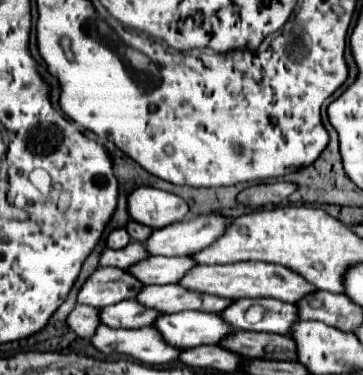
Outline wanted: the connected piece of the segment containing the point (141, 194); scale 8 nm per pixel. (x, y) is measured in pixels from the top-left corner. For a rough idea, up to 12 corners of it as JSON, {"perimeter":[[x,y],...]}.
{"perimeter":[[138,187],[128,213],[152,229],[182,221],[188,205],[162,189]]}

